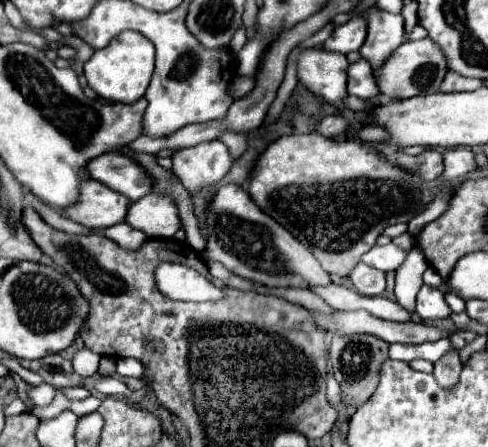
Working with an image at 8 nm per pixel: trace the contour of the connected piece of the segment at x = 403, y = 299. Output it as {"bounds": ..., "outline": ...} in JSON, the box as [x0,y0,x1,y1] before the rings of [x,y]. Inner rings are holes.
{"bounds":[396,248,428,312],"outline":[[[416,248],[410,250],[406,262],[396,270],[396,302],[400,306],[404,306],[408,312],[414,312],[416,308],[416,294],[420,290],[422,282],[422,274],[428,268],[426,258],[422,256],[422,252],[418,252]]]}

